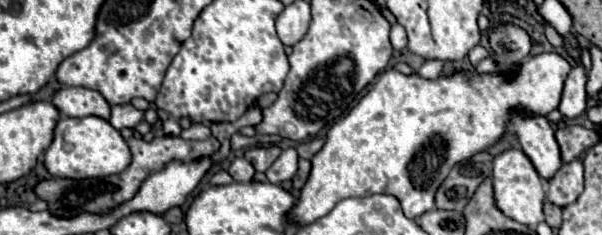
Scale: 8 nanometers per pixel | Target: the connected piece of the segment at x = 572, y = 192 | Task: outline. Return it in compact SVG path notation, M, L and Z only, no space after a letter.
M581 160L563 164L563 168L547 184L547 200L561 208L575 202L581 192L583 192L583 162Z

